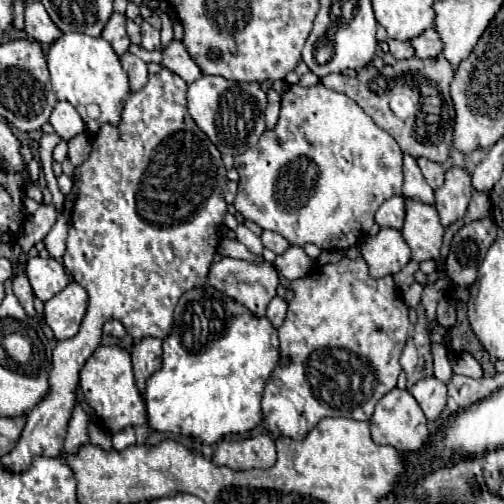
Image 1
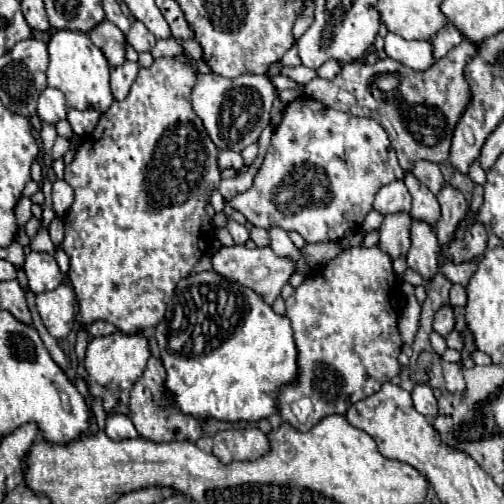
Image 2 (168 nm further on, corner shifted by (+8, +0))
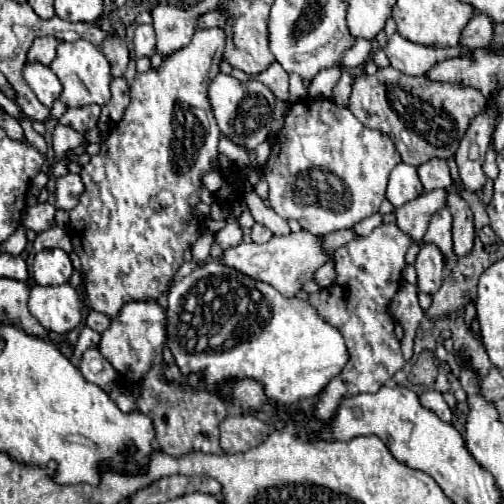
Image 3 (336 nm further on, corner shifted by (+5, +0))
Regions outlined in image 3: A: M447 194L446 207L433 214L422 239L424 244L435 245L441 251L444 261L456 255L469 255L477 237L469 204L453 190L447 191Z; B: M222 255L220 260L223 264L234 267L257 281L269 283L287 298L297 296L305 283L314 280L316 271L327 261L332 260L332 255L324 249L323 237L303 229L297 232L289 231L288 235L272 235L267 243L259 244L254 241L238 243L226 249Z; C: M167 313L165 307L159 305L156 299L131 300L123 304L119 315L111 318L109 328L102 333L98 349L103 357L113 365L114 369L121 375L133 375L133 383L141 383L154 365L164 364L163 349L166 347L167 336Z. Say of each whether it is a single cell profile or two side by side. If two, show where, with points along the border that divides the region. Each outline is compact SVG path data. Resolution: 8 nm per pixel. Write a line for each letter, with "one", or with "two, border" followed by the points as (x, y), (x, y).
A: two, border (446, 205), (451, 215), (452, 245), (456, 254)
B: one
C: one

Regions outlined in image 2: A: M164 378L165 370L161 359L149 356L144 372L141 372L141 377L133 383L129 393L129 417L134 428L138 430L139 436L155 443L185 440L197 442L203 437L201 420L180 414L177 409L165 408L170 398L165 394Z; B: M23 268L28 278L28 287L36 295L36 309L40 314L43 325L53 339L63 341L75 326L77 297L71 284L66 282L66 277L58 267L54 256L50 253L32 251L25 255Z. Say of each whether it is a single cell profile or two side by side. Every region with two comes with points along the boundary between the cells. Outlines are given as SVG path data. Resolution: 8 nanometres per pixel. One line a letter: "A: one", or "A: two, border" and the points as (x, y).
A: one
B: two, border (65, 281), (58, 284), (52, 290), (39, 292), (36, 295)

